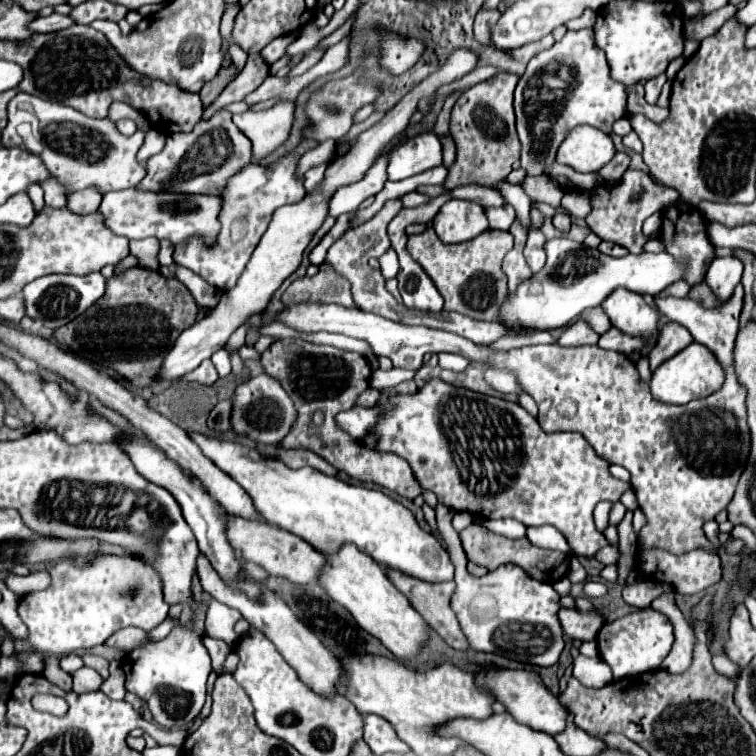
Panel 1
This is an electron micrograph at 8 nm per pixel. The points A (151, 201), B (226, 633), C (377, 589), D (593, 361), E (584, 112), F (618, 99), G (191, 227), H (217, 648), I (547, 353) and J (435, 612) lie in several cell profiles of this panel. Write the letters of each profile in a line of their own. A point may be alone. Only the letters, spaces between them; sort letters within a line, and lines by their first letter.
A G
B
C
D I
E F
H
J

